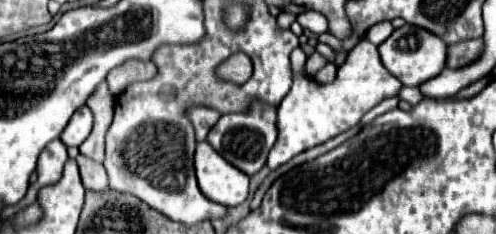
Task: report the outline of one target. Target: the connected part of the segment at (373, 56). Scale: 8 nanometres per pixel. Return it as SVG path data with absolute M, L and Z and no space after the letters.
M363 39L359 41L347 55L345 63L339 65L339 75L333 83L321 85L315 79L303 77L301 69L305 63L303 49L293 49L291 68L293 83L287 97L277 107L277 143L273 145L267 167L277 169L279 165L287 163L291 157L329 141L331 137L351 129L361 121L361 117L375 105L379 105L387 97L397 97L401 91L401 83L393 77L381 63L377 47Z

